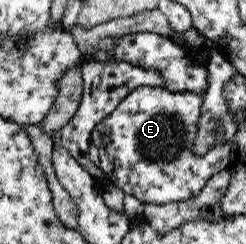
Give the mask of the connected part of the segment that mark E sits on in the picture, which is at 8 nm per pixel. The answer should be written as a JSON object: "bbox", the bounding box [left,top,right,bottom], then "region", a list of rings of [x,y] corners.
{"bbox":[89,86,230,205],"region":[[[139,86],[134,88],[120,104],[105,116],[94,128],[95,133],[89,144],[98,147],[101,167],[112,174],[112,182],[124,194],[136,197],[146,204],[162,205],[177,201],[188,201],[200,194],[205,184],[230,162],[230,144],[218,142],[206,154],[196,155],[192,144],[196,140],[198,119],[201,113],[203,94],[193,92],[172,92],[160,86]]]}

